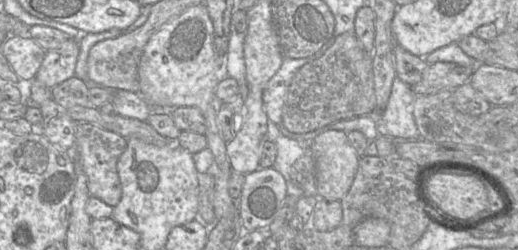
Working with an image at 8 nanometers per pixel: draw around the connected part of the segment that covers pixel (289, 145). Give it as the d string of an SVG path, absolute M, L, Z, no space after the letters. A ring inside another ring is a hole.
M269 119L266 139L276 145L277 155L272 167L283 176L286 182L287 195L302 197L303 191L292 182L290 171L293 164L310 148L310 143L299 142L284 136L277 125Z

